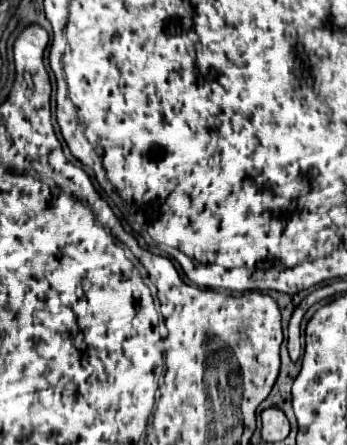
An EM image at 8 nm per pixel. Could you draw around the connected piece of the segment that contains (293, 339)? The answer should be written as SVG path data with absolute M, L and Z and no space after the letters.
M302 307L294 313L294 317L290 319L290 327L288 327L288 353L292 361L298 361L300 353L302 353L302 345L300 345L300 321L302 321Z

